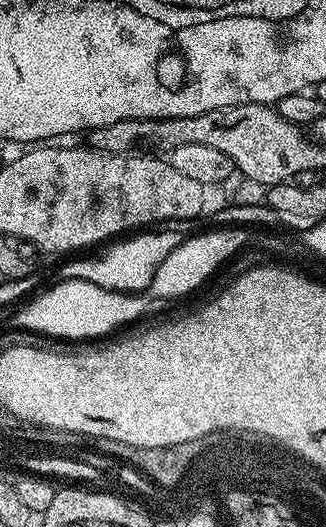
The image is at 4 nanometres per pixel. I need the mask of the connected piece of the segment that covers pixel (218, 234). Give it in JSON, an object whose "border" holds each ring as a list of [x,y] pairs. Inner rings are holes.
{"border":[[[245,227],[215,229],[193,237],[188,236],[161,261],[147,290],[148,294],[175,301],[175,298],[183,297],[201,286],[223,263],[249,244],[269,253],[283,253],[287,249],[283,238],[263,231],[250,232]]]}

